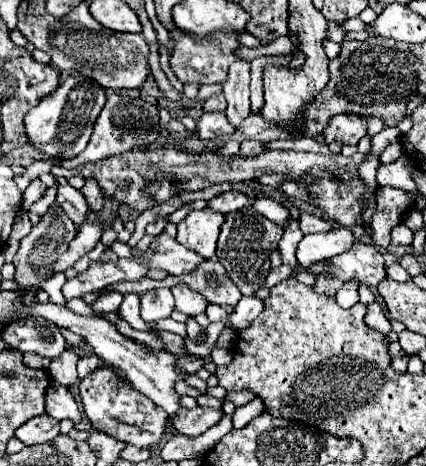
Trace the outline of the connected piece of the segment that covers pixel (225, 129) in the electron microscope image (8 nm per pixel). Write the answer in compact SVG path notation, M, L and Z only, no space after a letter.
M225 113L217 115L203 115L197 121L197 137L207 141L207 139L219 139L223 135L233 133L233 127L229 127L229 121L225 119Z

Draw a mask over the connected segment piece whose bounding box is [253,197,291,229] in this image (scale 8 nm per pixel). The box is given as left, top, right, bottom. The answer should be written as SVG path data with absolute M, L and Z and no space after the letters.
M261 197L261 199L257 199L255 201L255 205L253 205L263 217L267 217L267 219L271 219L273 223L277 223L277 225L281 225L283 229L285 229L285 225L289 223L289 211L283 207L283 205L279 205L277 201L273 201L273 199L267 199L267 197Z

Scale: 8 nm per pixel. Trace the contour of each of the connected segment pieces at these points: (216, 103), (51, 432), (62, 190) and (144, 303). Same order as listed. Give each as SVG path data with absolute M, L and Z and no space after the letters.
M219 93L219 95L213 95L211 99L205 101L203 111L205 111L205 113L209 113L209 111L225 111L225 107L227 107L225 97L223 97L223 93Z
M39 415L37 419L29 419L29 423L21 425L15 431L15 437L21 439L21 443L25 447L47 443L47 441L55 439L57 435L59 435L59 421L49 419L49 415Z
M59 185L57 191L57 203L65 209L69 219L75 223L75 227L81 227L83 221L87 219L87 201L81 191L73 189L71 185Z
M157 289L141 295L141 319L145 323L155 325L161 319L171 317L175 305L173 305L173 295L169 289Z

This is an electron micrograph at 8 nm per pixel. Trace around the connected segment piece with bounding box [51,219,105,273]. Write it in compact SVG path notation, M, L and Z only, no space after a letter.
M99 219L95 223L85 223L79 233L75 235L75 239L69 243L67 251L51 265L51 271L53 273L61 273L61 271L67 271L69 267L73 267L83 255L87 255L89 251L95 249L97 241L101 239L101 233L103 233L103 227L105 227L105 219Z

